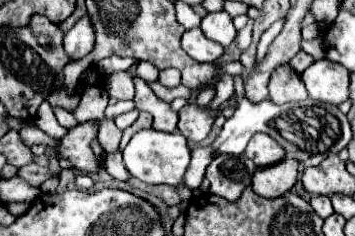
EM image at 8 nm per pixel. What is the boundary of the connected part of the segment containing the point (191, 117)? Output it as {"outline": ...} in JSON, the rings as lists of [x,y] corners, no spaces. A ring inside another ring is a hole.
{"outline":[[[231,95],[229,101],[225,101],[223,105],[219,105],[217,109],[211,109],[211,107],[199,107],[197,103],[193,101],[187,101],[187,105],[179,111],[179,125],[177,129],[181,131],[181,135],[191,141],[191,143],[199,143],[203,141],[209,131],[211,131],[211,125],[217,117],[217,113],[221,113],[225,107],[237,107],[237,97]]]}

